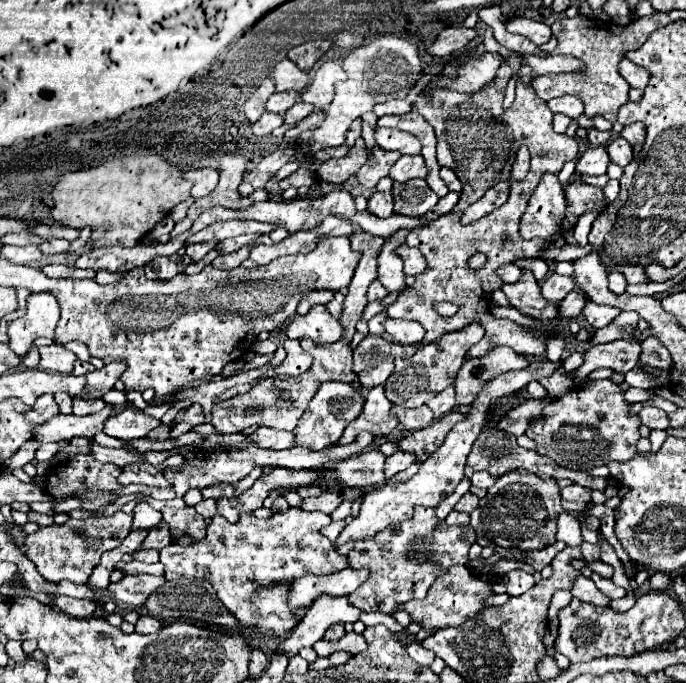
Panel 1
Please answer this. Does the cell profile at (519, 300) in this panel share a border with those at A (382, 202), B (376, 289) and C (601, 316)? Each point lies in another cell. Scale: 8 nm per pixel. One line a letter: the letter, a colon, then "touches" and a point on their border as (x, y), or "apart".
A: apart
B: apart
C: apart

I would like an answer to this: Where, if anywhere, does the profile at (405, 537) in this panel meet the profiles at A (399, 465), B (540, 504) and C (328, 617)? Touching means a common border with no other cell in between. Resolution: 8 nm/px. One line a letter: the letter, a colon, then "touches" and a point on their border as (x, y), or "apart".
A: apart
B: touches (472, 529)
C: touches (353, 605)

